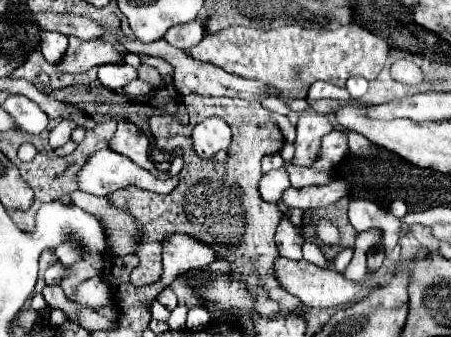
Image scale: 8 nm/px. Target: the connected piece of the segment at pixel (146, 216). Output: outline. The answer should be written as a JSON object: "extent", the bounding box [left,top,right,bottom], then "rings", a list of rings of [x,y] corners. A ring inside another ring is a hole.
{"extent":[109,95,303,315],"rings":[[[187,95],[185,105],[189,111],[189,125],[177,123],[171,115],[151,117],[149,127],[155,137],[157,147],[169,149],[183,149],[185,159],[183,169],[179,173],[179,185],[169,195],[155,195],[151,191],[127,187],[109,195],[109,201],[121,209],[129,209],[135,221],[143,225],[143,249],[137,253],[139,267],[131,271],[131,283],[135,287],[151,285],[159,281],[163,263],[161,263],[161,243],[163,239],[183,233],[189,235],[205,245],[217,247],[219,259],[225,259],[233,265],[229,271],[235,281],[245,283],[251,295],[257,297],[257,311],[261,315],[277,313],[277,311],[299,311],[303,303],[297,297],[289,297],[289,293],[277,285],[273,275],[273,263],[279,257],[279,249],[275,245],[275,229],[281,221],[281,209],[275,203],[267,203],[259,195],[259,181],[261,173],[261,159],[269,153],[277,153],[285,139],[279,125],[271,119],[269,111],[261,105],[261,101],[245,100],[245,107],[237,107],[237,98],[227,106],[219,104],[217,99],[201,97],[201,95]],[[207,117],[221,117],[227,119],[232,130],[231,144],[228,147],[228,157],[225,163],[215,163],[211,159],[204,160],[193,153],[191,133],[197,123]],[[207,179],[225,179],[225,181],[207,181]],[[227,253],[227,255],[221,255]]]}

